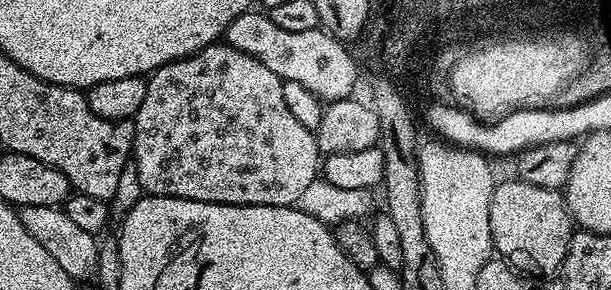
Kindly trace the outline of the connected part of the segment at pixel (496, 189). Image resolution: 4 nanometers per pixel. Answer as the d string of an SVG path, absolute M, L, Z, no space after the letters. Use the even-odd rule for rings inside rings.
M520 179L494 184L489 208L489 235L498 254L526 253L545 273L553 273L565 264L575 236L575 222L565 206L565 198L556 189L535 187Z

